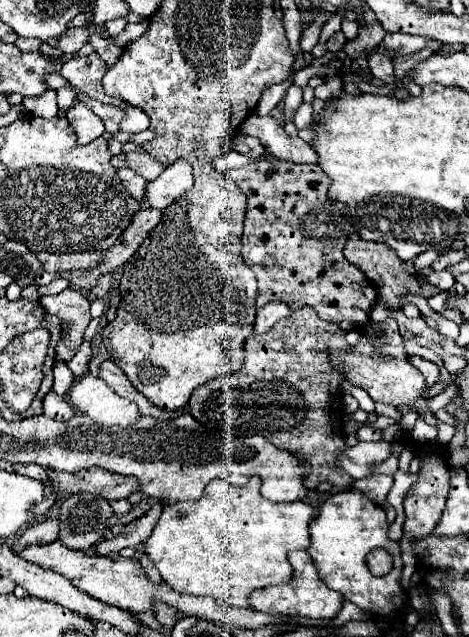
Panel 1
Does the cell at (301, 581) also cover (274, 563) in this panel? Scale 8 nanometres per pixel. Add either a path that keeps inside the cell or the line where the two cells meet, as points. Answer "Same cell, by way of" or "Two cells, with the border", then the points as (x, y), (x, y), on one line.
Two cells, with the border (249, 608), (249, 595), (253, 591), (290, 583), (293, 576), (293, 566), (287, 559), (288, 554), (294, 550), (307, 550)

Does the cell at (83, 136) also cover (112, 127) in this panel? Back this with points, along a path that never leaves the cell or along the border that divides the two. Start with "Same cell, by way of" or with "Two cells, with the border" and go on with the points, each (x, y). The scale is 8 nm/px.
Two cells, with the border (76, 102), (84, 103), (91, 111), (95, 112), (97, 117), (103, 120), (105, 132)

